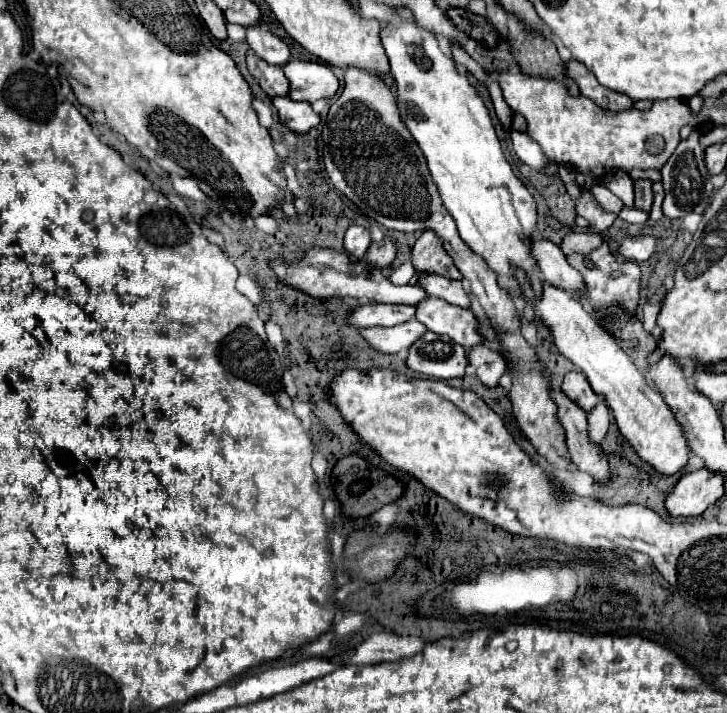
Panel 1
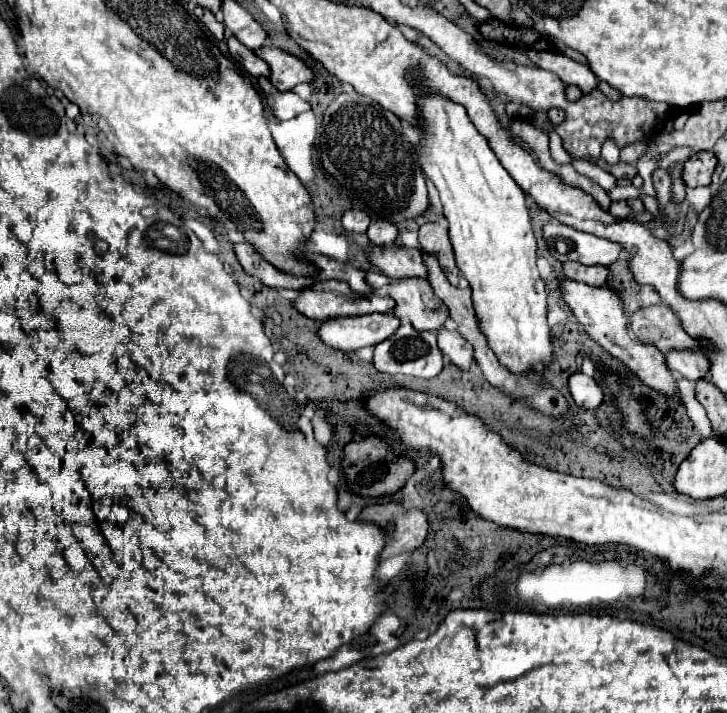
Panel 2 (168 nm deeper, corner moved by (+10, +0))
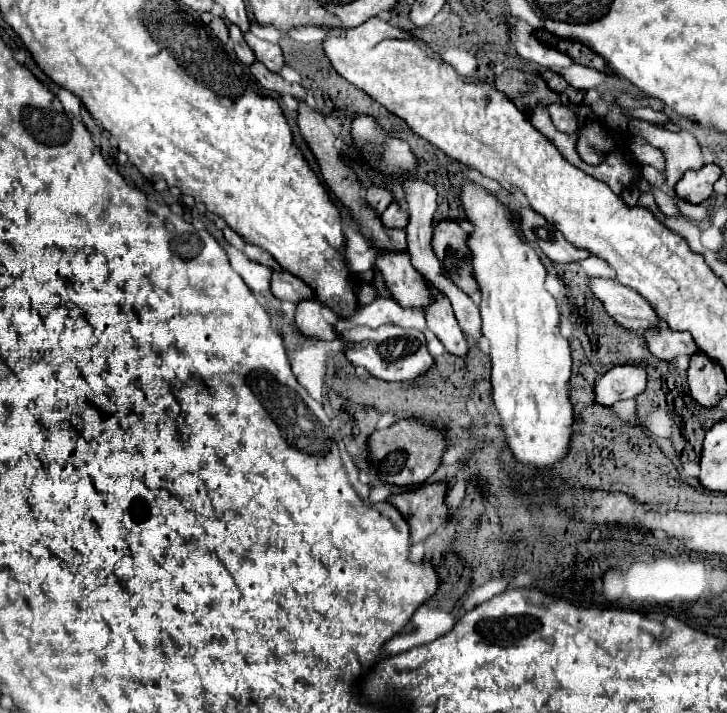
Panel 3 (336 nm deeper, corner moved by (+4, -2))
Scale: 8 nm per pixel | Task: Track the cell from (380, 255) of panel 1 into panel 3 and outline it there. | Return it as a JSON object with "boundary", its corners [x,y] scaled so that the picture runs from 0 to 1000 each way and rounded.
{"boundary":[[[545,282],[536,285],[536,290],[523,302],[523,307],[525,307],[525,316],[536,321],[556,321],[561,316],[561,299],[556,299]]]}

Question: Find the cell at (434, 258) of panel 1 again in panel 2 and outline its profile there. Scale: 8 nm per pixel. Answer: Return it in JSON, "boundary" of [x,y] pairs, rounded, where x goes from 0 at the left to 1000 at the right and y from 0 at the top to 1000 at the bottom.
{"boundary":[[[583,313],[578,318],[580,352],[591,352],[602,360],[602,369],[622,400],[630,400],[630,380],[622,363],[622,344],[616,335],[616,321],[605,313]]]}

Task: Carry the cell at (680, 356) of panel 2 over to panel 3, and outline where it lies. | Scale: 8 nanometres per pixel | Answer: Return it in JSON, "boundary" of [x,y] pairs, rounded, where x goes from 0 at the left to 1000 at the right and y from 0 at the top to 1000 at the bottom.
{"boundary":[[[897,461],[889,467],[891,489],[900,501],[911,506],[927,506],[933,498],[952,501],[960,495],[960,484],[944,464],[924,464],[924,461]]]}

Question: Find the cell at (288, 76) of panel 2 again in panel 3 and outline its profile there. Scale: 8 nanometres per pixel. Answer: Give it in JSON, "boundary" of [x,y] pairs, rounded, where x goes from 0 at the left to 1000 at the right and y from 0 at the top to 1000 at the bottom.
{"boundary":[[[338,46],[336,52],[338,52],[338,60],[344,63],[344,69],[349,72],[352,83],[358,88],[363,88],[374,102],[385,102],[388,94],[393,94],[393,83],[391,83],[391,74],[388,74],[385,63],[360,58],[360,55],[349,52],[347,46]]]}

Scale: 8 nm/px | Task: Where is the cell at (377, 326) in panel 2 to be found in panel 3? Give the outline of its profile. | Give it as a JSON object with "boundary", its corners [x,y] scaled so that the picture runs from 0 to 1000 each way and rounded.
{"boundary":[[[435,419],[415,422],[407,431],[407,459],[421,467],[421,473],[437,473],[443,478],[459,478],[465,475],[462,453],[465,453],[465,439],[457,436],[454,431],[443,428]]]}

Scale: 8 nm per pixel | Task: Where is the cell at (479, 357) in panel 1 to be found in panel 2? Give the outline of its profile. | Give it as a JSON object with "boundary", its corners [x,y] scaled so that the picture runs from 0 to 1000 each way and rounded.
{"boundary":[[[602,461],[600,464],[602,473],[602,487],[605,492],[633,518],[646,518],[652,498],[649,498],[649,487],[646,481],[630,467],[630,464],[619,464],[619,461]]]}

